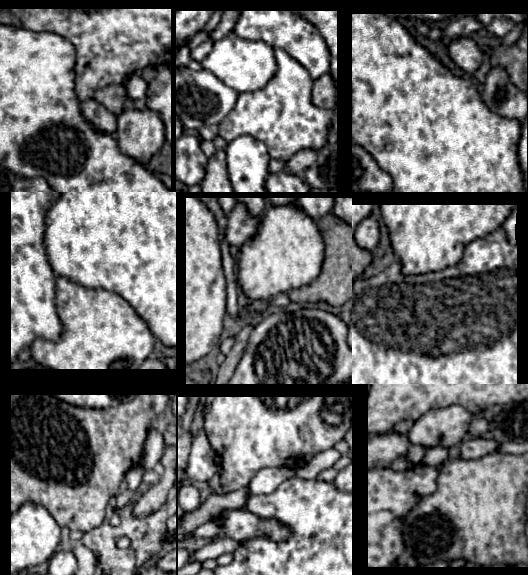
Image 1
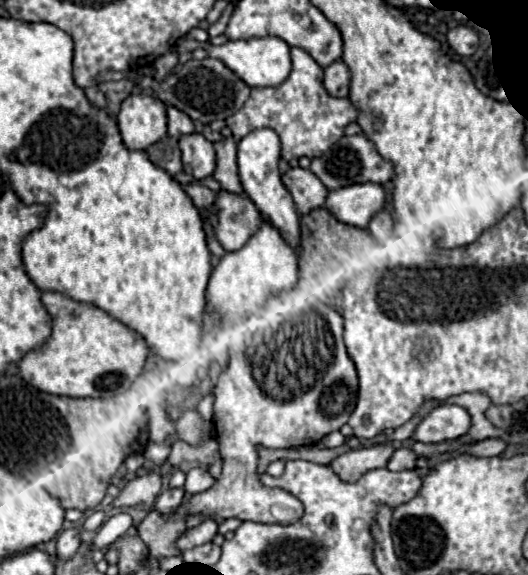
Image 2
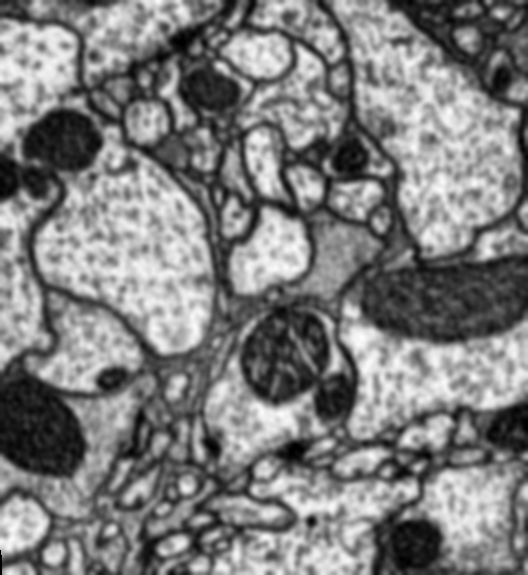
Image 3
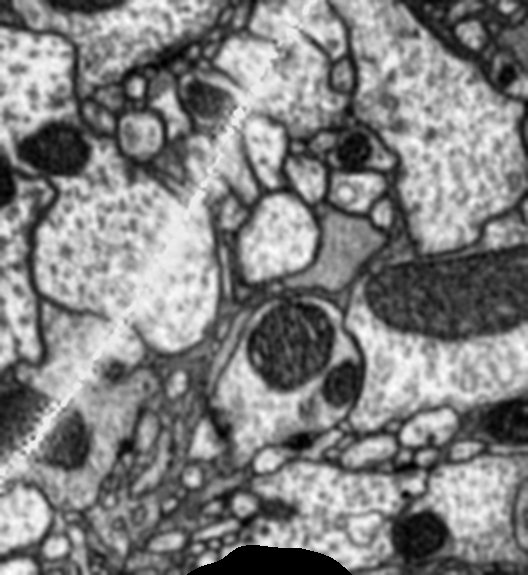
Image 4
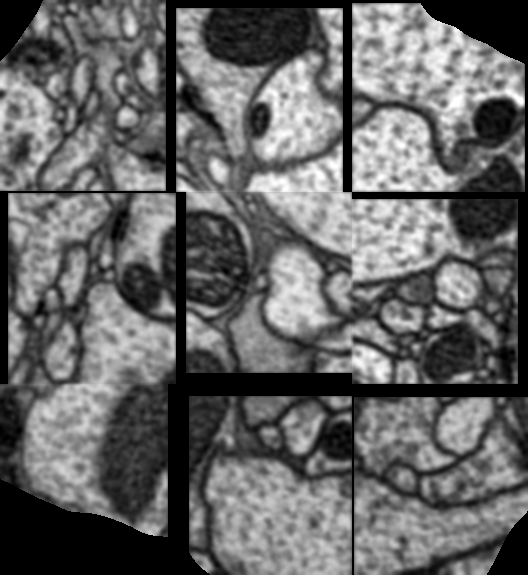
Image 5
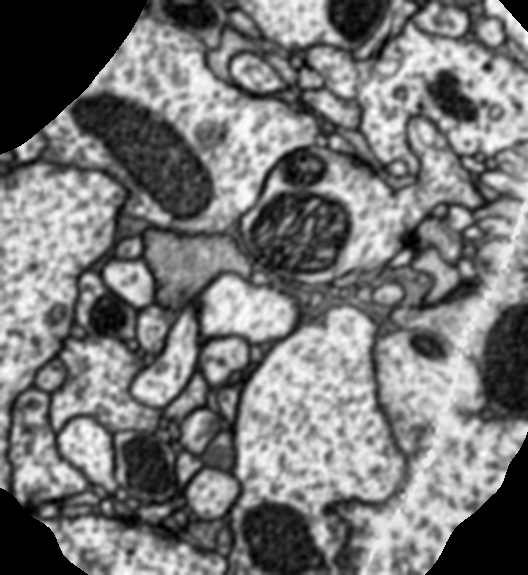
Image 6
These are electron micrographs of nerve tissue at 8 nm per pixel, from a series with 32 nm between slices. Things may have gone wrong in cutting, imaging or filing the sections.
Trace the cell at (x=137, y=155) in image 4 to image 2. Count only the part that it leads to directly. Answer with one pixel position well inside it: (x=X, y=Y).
(x=142, y=120)

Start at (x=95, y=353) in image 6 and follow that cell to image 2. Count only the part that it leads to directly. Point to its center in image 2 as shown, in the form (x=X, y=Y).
(x=309, y=122)

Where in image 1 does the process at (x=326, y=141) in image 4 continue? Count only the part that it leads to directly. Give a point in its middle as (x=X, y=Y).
(x=301, y=161)

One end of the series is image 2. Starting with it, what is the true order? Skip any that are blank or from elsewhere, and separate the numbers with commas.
2, 6, 5, 3, 1, 4

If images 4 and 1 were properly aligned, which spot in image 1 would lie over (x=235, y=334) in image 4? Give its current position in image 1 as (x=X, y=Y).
(x=240, y=347)

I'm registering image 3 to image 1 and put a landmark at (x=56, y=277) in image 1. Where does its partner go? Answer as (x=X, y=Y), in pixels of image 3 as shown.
(x=45, y=291)

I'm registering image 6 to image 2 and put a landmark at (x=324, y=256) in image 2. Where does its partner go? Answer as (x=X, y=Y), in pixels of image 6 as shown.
(x=189, y=269)

